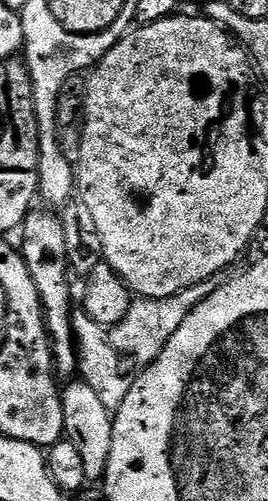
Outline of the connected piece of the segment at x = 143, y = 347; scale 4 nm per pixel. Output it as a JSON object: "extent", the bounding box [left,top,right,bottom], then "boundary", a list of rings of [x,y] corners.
{"extent":[72,279,216,413],"boundary":[[[210,279],[181,293],[173,293],[173,297],[168,299],[136,298],[127,316],[112,327],[97,325],[97,321],[90,319],[82,309],[72,310],[75,349],[79,353],[78,374],[82,382],[87,383],[97,397],[101,397],[105,409],[112,413],[118,411],[139,374],[163,352],[169,337],[181,329],[181,321],[185,321],[185,317],[189,317],[189,313],[193,313],[193,309],[197,309],[205,297],[214,293],[216,286],[216,280]]]}

